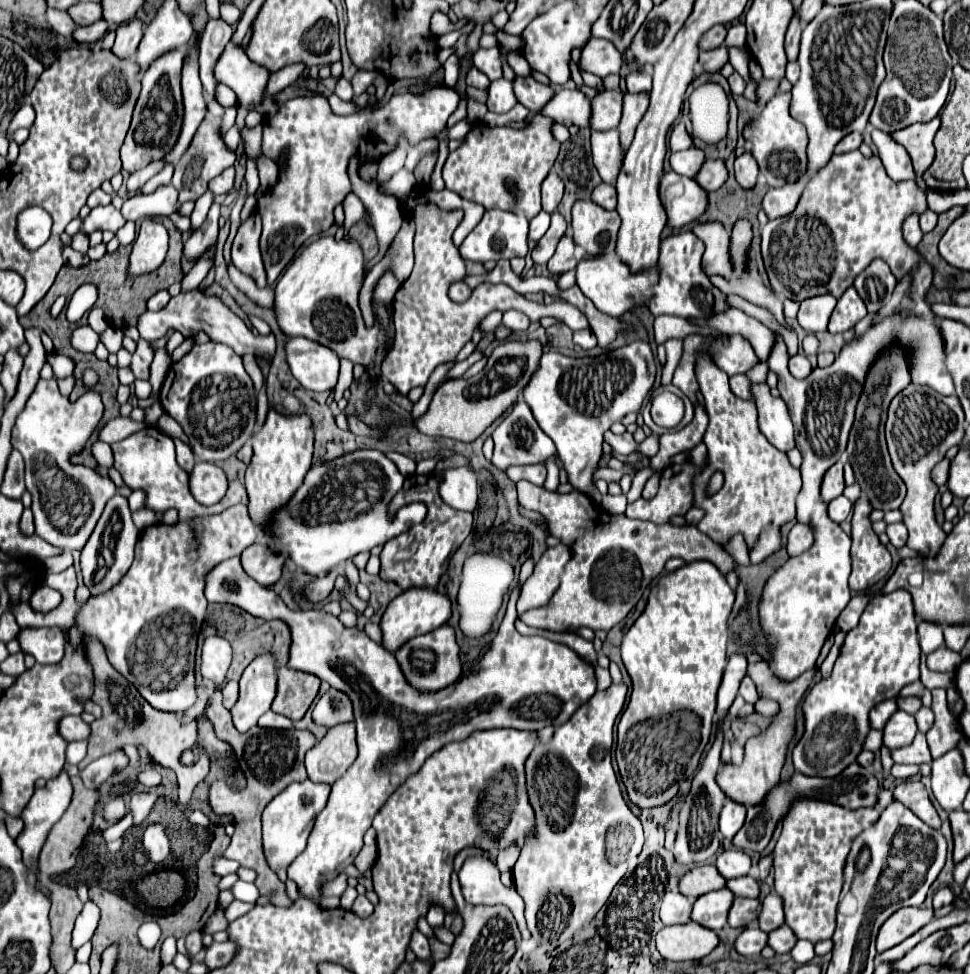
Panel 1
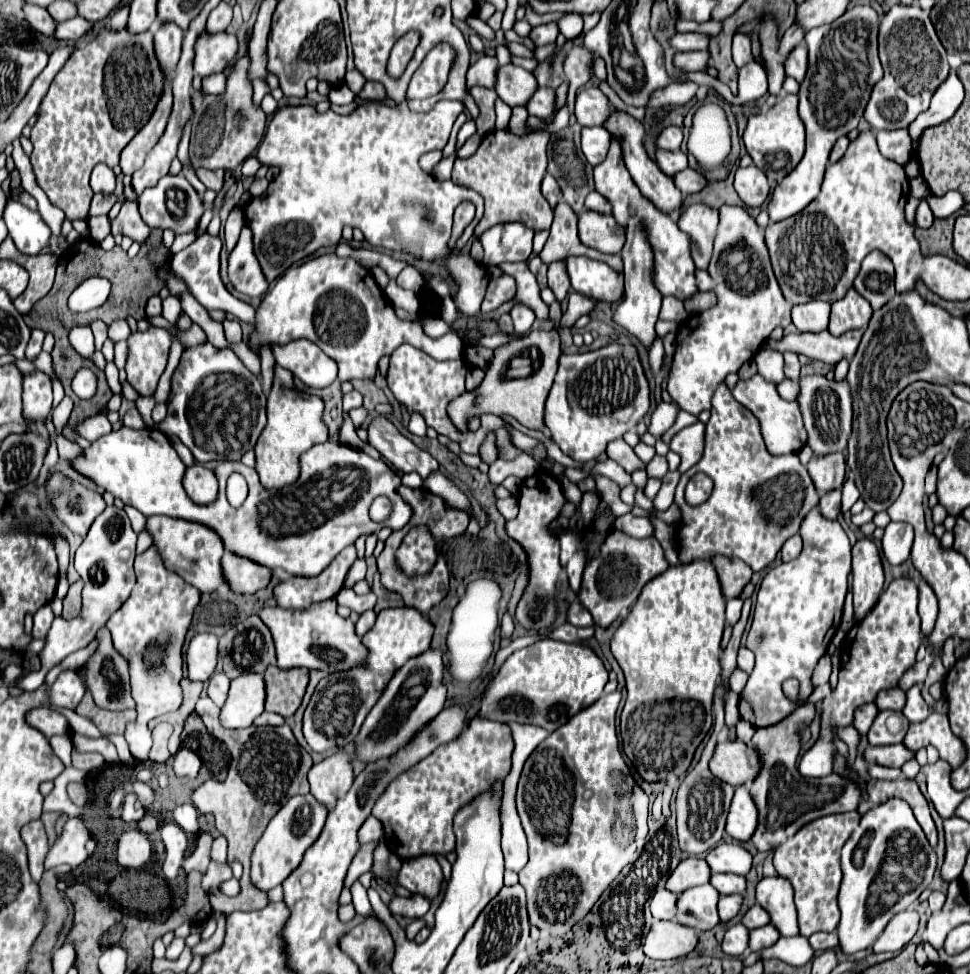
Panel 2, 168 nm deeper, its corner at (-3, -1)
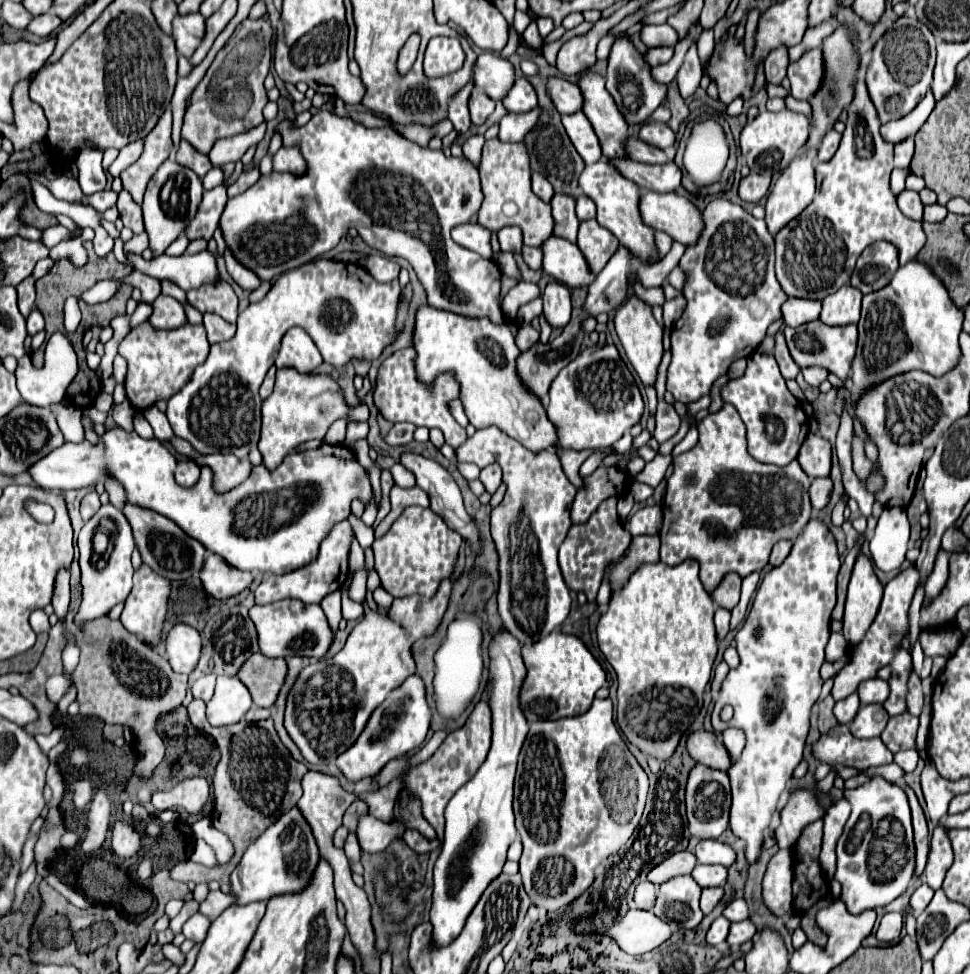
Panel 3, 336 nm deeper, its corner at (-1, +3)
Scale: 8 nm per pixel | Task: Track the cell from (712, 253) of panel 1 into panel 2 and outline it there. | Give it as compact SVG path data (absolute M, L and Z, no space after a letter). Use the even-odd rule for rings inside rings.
M692 205L682 211L676 223L692 237L692 259L696 267L706 269L718 229L718 211L706 205Z

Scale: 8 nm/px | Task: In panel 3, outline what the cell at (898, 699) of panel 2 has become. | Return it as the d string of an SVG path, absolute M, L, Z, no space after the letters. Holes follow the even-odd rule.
M870 679L870 681L862 681L856 689L860 703L868 705L868 703L884 703L888 697L888 683L882 679Z

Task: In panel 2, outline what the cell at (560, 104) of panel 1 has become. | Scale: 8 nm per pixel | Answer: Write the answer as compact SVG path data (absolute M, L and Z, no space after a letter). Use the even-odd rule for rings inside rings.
M548 87L536 89L536 93L528 101L526 109L530 115L536 115L538 119L546 119L546 117L554 115L556 113L556 91L548 89Z

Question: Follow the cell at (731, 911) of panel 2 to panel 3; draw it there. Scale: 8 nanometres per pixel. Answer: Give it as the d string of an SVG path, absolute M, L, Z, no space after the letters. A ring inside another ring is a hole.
M710 887L710 889L704 889L702 895L700 895L700 909L702 909L702 913L708 915L708 913L714 909L714 905L722 899L722 895L724 895L722 887Z

